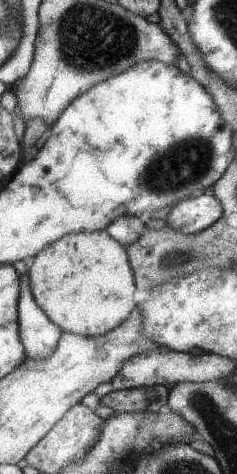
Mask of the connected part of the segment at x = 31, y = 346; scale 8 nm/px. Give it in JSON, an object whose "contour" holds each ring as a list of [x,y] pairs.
{"contour":[[[29,267],[21,277],[21,298],[18,307],[20,316],[21,338],[23,338],[28,358],[39,360],[51,356],[63,336],[64,330],[55,324],[49,315],[39,306],[33,294]]]}

